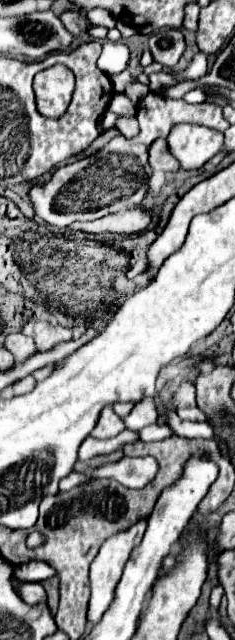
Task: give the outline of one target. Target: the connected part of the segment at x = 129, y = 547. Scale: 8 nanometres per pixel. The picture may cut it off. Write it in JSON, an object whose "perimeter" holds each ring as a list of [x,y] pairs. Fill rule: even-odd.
{"perimeter":[[[140,520],[130,530],[108,538],[100,546],[96,560],[90,564],[90,588],[92,588],[90,610],[88,610],[90,624],[98,624],[104,612],[110,608],[118,580],[122,578],[124,564],[128,562],[132,550],[142,542],[144,530],[146,530],[146,520]]]}

